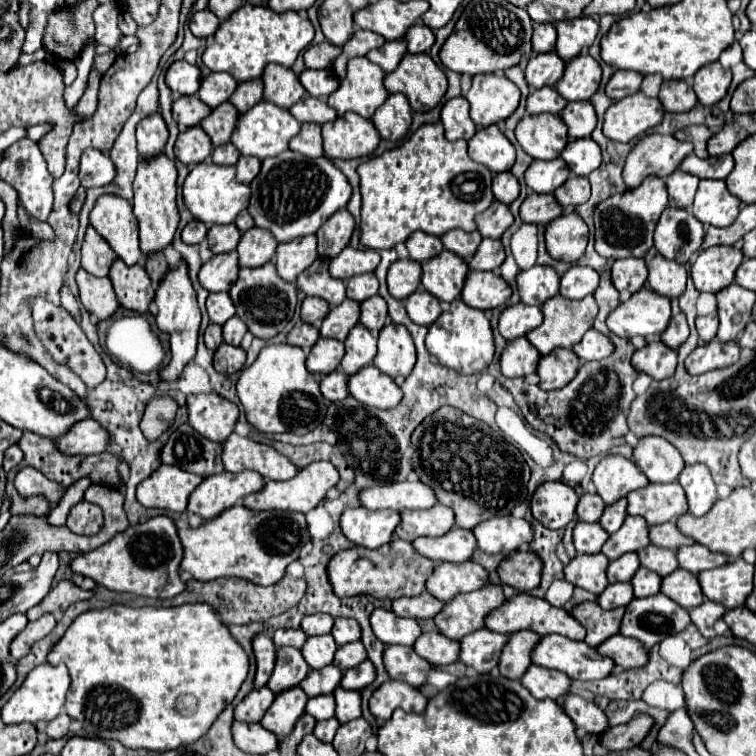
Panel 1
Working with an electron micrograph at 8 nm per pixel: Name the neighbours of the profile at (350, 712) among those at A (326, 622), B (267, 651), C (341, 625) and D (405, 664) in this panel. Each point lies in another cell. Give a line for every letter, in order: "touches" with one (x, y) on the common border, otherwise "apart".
A: apart
B: apart
C: apart
D: apart

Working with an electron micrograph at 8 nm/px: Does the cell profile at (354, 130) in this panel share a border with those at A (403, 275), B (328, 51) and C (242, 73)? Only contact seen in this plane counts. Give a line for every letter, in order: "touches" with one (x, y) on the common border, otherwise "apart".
A: apart
B: apart
C: apart

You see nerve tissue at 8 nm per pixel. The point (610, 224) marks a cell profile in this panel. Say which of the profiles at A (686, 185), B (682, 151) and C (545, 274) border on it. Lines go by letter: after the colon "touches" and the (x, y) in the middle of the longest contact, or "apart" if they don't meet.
A: touches (667, 192)
B: touches (644, 179)
C: apart

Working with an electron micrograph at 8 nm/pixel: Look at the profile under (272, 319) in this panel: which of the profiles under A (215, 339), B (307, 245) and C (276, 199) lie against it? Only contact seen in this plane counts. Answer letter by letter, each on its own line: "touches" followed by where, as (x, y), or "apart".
A: apart
B: touches (280, 275)
C: apart

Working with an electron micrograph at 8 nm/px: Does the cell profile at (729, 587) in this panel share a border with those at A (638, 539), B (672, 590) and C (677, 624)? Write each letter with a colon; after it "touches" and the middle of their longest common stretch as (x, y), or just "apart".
A: apart
B: touches (700, 586)
C: apart

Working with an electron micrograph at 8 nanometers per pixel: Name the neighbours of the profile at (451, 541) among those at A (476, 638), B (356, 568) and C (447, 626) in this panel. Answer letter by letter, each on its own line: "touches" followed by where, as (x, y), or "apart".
A: apart
B: touches (421, 553)
C: apart

